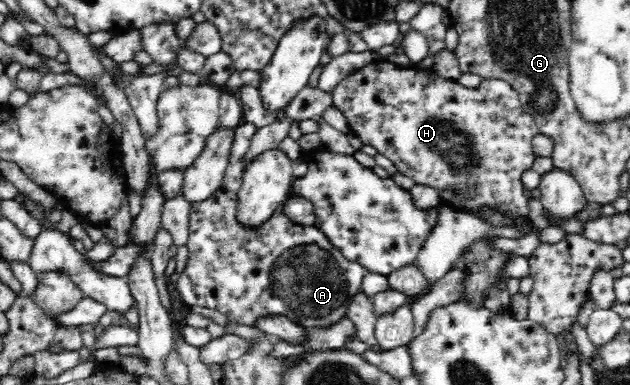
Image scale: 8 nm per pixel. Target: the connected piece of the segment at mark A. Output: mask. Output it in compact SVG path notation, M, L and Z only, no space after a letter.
M244 120L233 130L222 186L208 200L191 207L186 244L189 257L184 272L174 277L173 282L186 307L196 305L218 310L230 321L244 326L254 327L254 321L260 316L286 316L304 330L310 326L330 326L346 315L348 302L361 291L368 272L360 264L349 261L314 225L296 224L280 210L259 231L245 230L236 222L235 204L245 166L243 154L246 154L256 130L256 125Z

